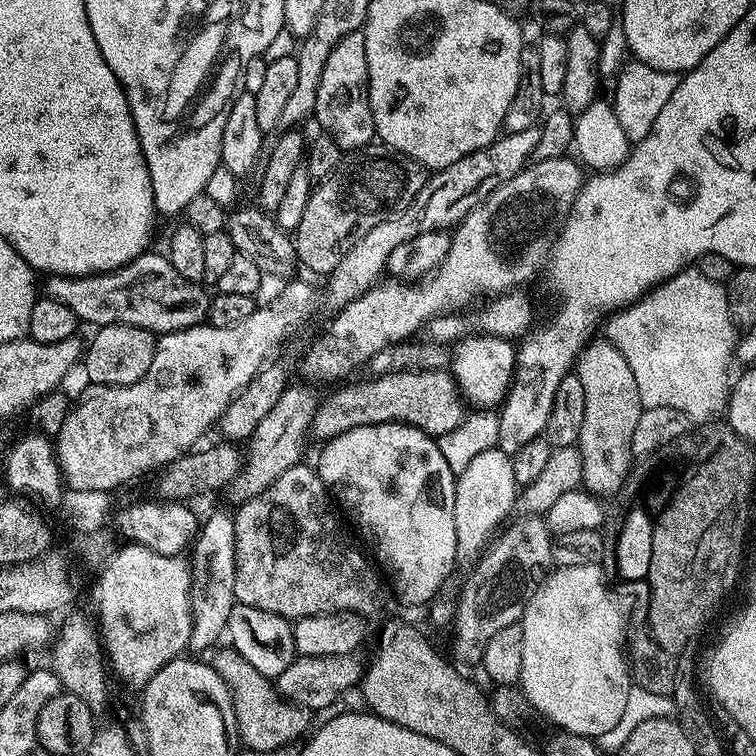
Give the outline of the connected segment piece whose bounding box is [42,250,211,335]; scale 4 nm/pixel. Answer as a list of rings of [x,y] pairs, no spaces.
[[[155,250],[143,252],[131,264],[116,269],[114,275],[111,272],[97,272],[95,276],[49,275],[45,280],[48,281],[44,284],[44,290],[42,286],[42,292],[47,299],[62,302],[62,306],[70,306],[70,310],[74,310],[77,321],[84,323],[85,320],[86,323],[95,327],[133,324],[140,329],[148,329],[163,335],[201,325],[207,319],[208,308],[211,304],[211,295],[203,285],[194,285],[191,281],[182,278],[182,274],[170,263],[167,255],[160,253],[159,256]]]

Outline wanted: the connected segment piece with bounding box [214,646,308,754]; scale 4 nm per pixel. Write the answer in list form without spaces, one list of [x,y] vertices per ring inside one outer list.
[[[225,646],[217,654],[216,660],[214,659],[214,667],[232,696],[230,712],[231,715],[236,715],[236,724],[240,727],[240,740],[246,747],[253,748],[253,753],[285,748],[288,744],[296,744],[300,735],[305,735],[304,727],[307,726],[308,720],[304,716],[307,715],[299,707],[285,702],[276,691],[273,681],[254,670],[254,666],[250,666],[246,658],[239,656],[235,648]]]

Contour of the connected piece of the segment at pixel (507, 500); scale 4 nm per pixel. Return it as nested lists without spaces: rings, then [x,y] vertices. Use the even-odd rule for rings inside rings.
[[[498,446],[478,454],[470,465],[457,475],[455,481],[456,568],[462,570],[461,573],[467,574],[476,567],[489,538],[505,523],[504,518],[512,506],[515,507],[518,500],[518,485],[514,478],[511,455]]]

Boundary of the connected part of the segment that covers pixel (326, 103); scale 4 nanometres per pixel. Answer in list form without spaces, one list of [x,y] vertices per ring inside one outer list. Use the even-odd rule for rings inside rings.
[[[363,31],[346,34],[330,50],[326,66],[322,66],[322,82],[318,82],[318,102],[314,120],[345,153],[366,148],[377,139],[372,107],[368,101],[368,67],[366,66],[366,38]]]

